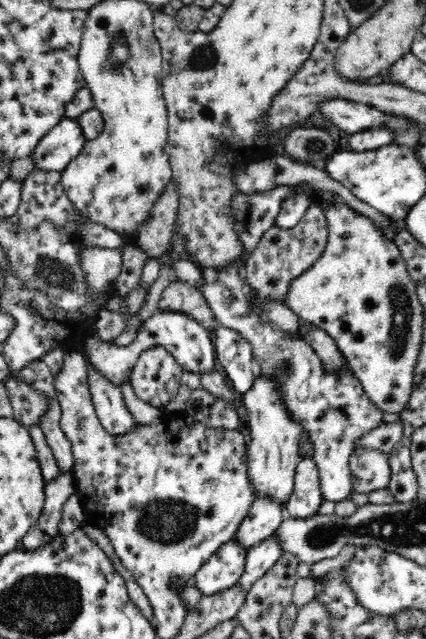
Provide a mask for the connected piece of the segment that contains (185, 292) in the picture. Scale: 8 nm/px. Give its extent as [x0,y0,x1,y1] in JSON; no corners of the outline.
[159,278,216,331]

